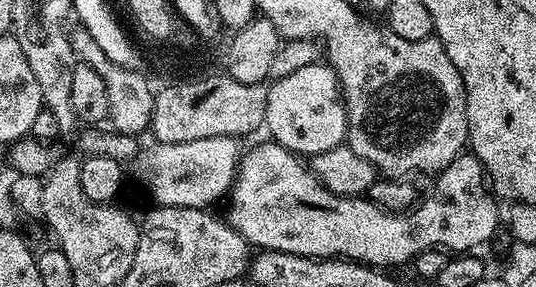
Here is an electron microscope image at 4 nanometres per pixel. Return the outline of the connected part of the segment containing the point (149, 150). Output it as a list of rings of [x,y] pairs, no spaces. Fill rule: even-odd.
[[[230,135],[202,137],[202,141],[181,143],[153,142],[152,147],[145,146],[134,160],[136,175],[157,207],[208,209],[213,206],[211,203],[218,202],[220,198],[223,200],[236,182],[242,154],[240,143],[239,138]]]

